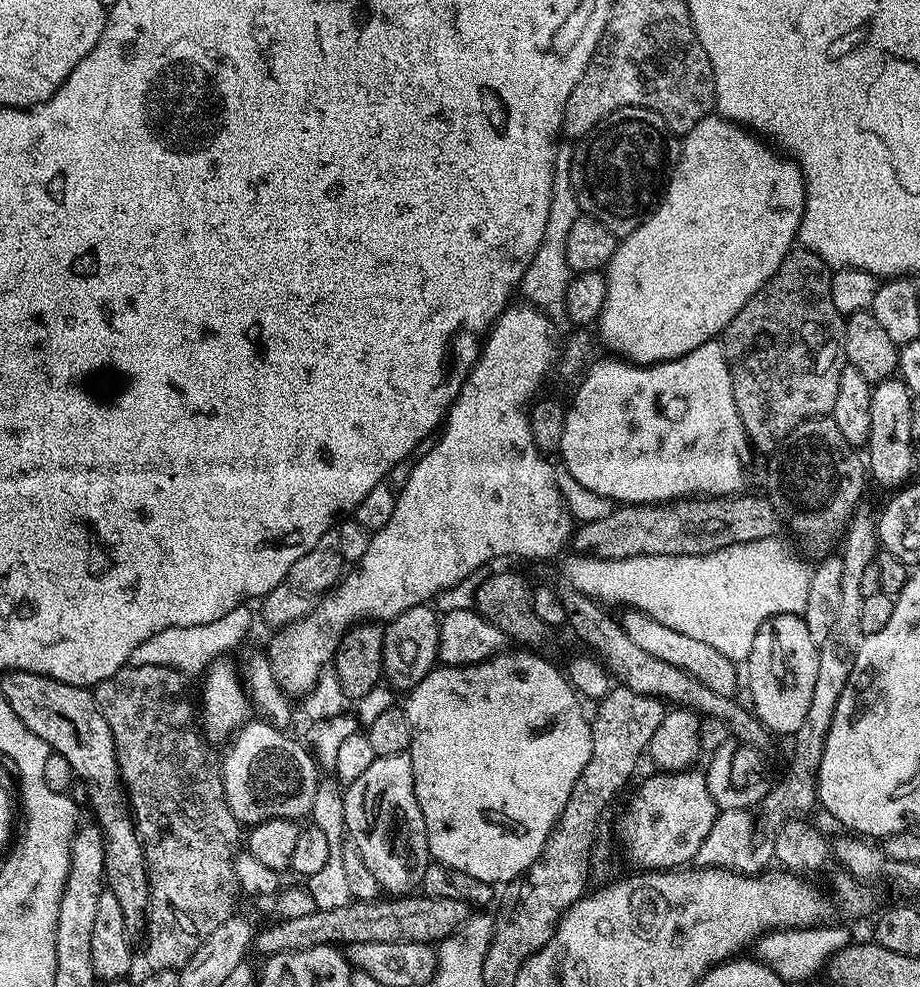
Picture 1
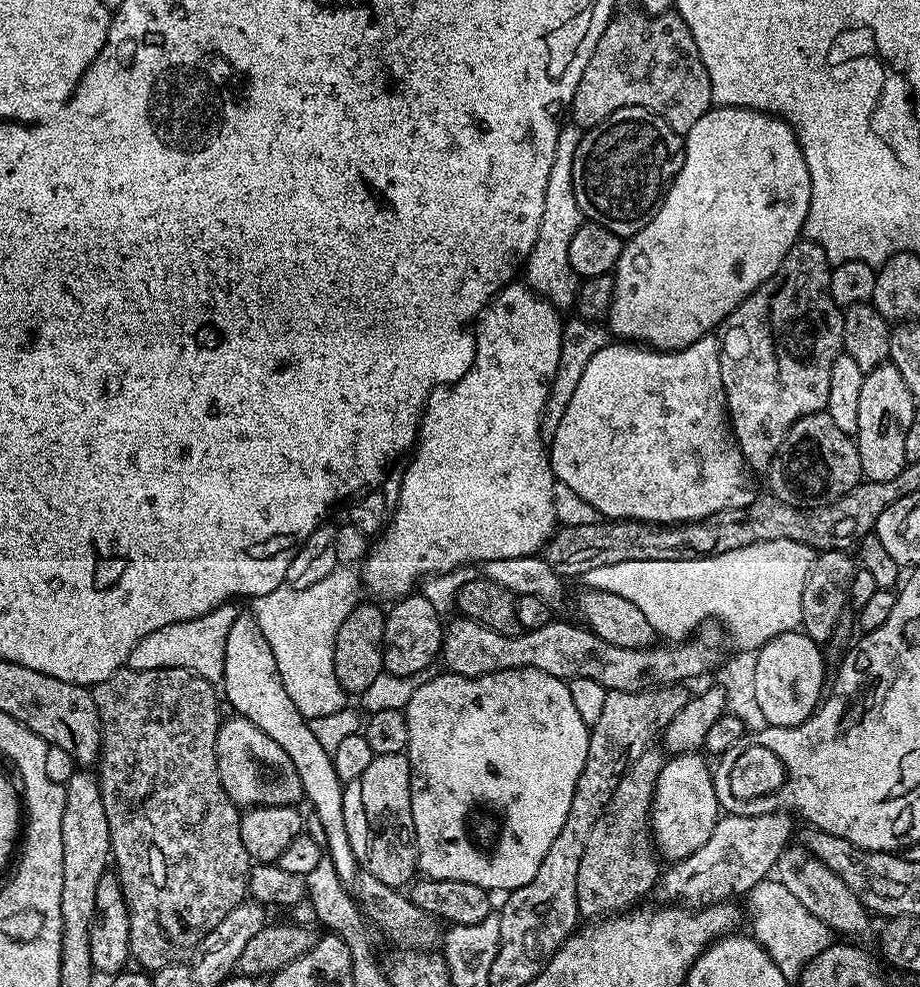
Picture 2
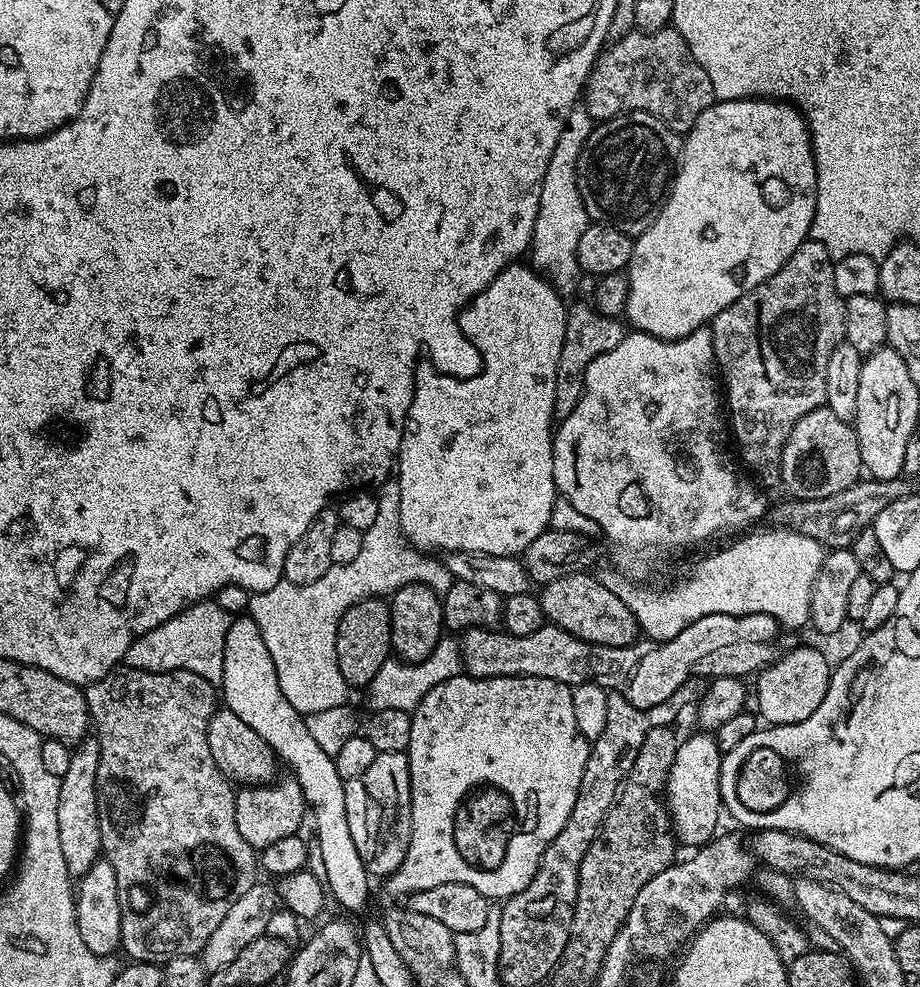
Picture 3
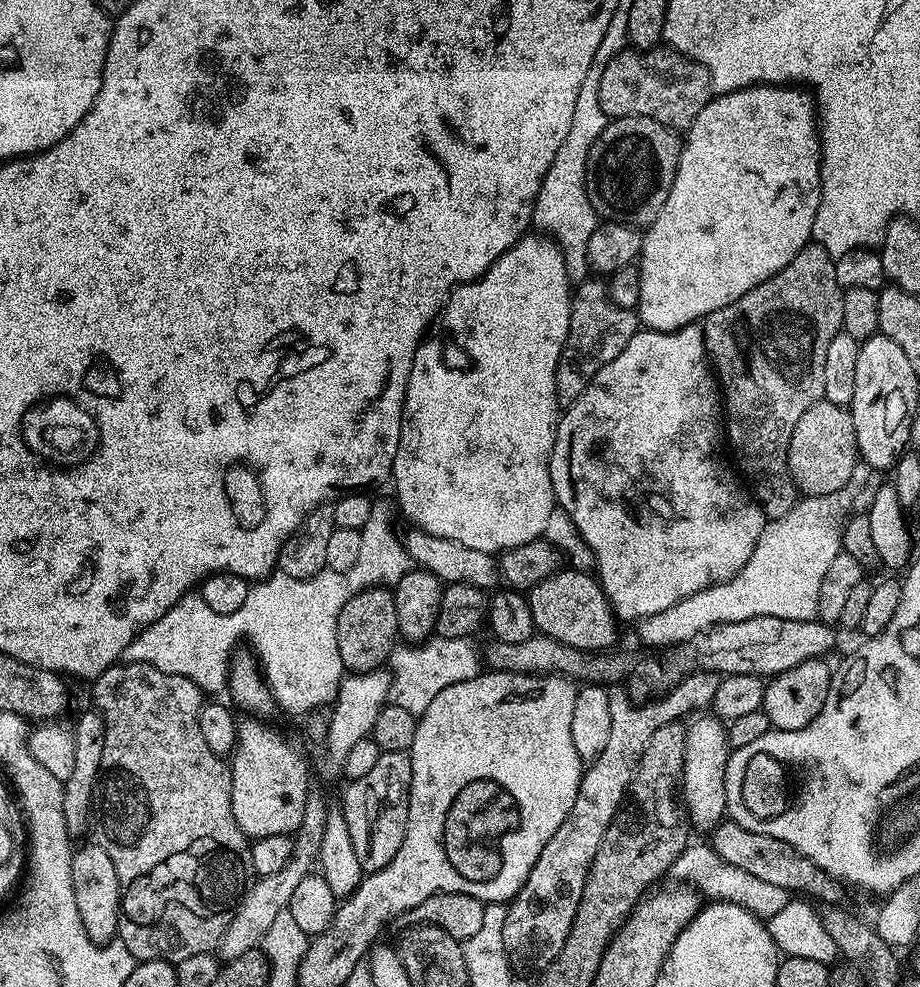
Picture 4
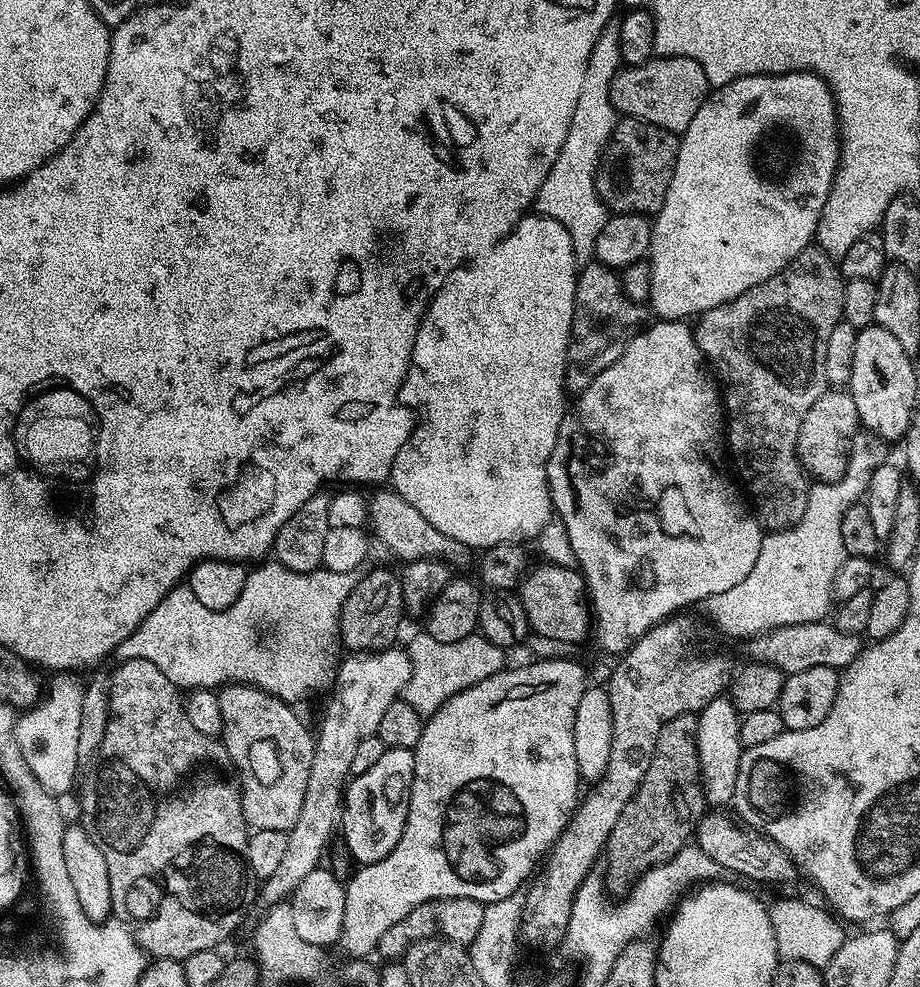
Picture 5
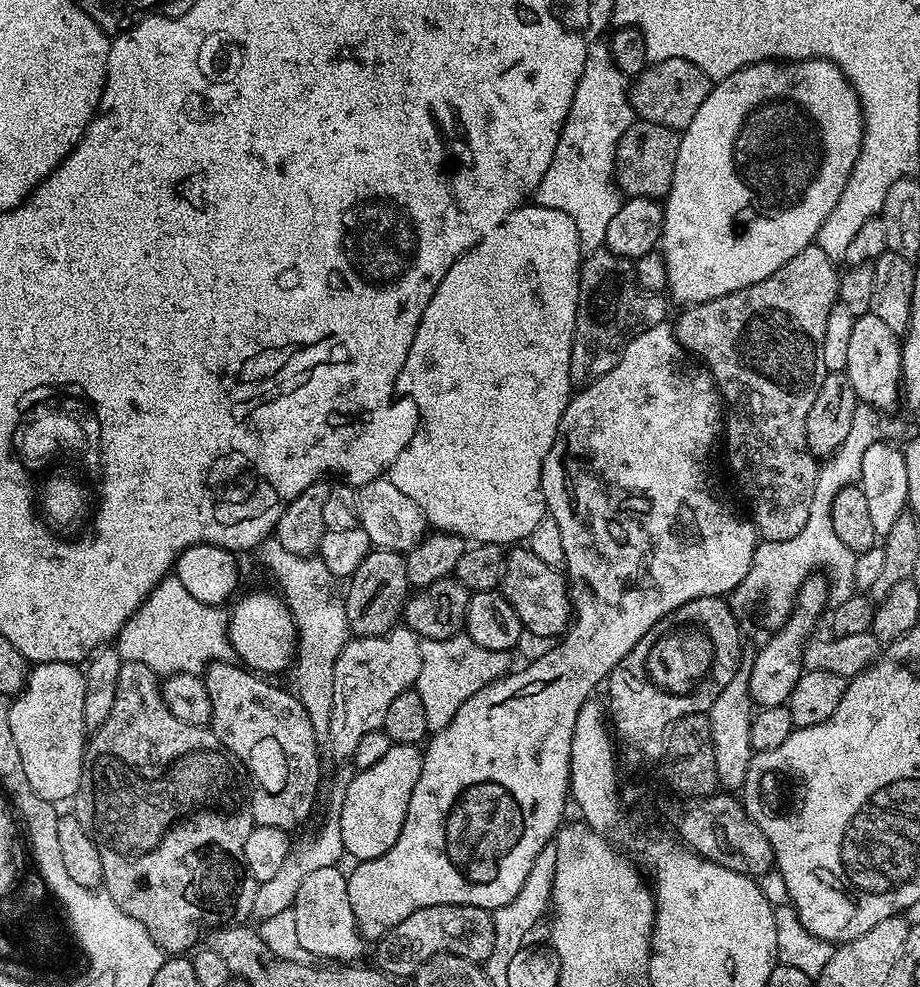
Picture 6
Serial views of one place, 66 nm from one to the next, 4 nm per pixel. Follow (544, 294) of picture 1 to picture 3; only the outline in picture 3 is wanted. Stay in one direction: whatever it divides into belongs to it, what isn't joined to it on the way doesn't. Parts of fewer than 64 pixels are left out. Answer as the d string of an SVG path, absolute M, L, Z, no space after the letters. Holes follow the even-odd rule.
M577 106L570 110L554 154L550 154L550 166L546 166L546 178L542 178L542 194L538 198L538 218L534 218L534 234L530 245L531 267L541 273L556 288L559 296L571 298L582 281L578 262L578 238L590 223L588 211L584 209L582 194L576 181L576 160L582 154L582 146L590 138L594 127L592 115Z

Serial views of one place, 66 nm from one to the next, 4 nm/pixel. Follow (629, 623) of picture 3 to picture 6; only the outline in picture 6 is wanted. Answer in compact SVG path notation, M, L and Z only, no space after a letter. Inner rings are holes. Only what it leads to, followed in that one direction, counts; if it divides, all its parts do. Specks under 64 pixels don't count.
M512 546L507 549L499 591L504 593L506 602L514 606L514 614L518 614L529 637L559 638L568 631L568 625L573 623L572 597L565 573L554 566L546 566L542 558L532 553L531 547Z

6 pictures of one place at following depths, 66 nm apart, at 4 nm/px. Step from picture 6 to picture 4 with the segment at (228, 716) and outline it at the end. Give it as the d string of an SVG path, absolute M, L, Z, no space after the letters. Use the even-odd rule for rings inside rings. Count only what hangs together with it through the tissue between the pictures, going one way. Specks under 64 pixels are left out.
M244 718L236 725L236 747L230 756L232 769L232 809L234 822L244 831L244 835L257 840L270 838L270 834L292 834L302 822L306 802L310 795L308 789L308 760L304 752L284 732L271 728L260 718Z

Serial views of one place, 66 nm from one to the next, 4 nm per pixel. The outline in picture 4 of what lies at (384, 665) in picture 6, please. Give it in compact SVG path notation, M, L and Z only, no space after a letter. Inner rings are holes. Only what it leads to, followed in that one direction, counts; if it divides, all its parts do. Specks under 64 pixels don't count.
M375 668L372 672L354 672L345 675L340 682L340 689L330 705L328 719L328 736L322 743L324 757L320 760L320 768L328 776L339 777L343 770L346 756L359 739L371 737L374 718L388 701L389 684L392 673L384 668ZM316 794L309 795L306 810L302 814L302 822L294 833L290 862L286 862L286 866L282 866L282 870L278 870L278 874L266 874L259 877L244 893L243 900L232 914L230 926L226 926L220 939L218 956L221 961L233 960L238 958L238 954L246 954L248 948L257 947L274 918L287 909L298 882L302 882L302 878L309 876L317 867L319 850L322 848L323 828L326 826L329 813L330 808L324 805L322 797L316 796Z

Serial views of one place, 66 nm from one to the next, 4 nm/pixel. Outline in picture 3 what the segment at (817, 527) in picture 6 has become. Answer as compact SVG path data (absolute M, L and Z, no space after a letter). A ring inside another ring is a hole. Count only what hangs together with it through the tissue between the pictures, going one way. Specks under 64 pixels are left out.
M768 526L765 532L756 531L741 535L736 538L741 540L734 541L729 548L706 557L685 580L661 592L647 592L643 583L619 570L599 573L598 579L610 594L618 594L626 602L640 624L641 633L649 640L674 638L674 634L682 634L690 622L706 614L745 616L761 612L770 614L785 629L800 628L803 624L805 627L809 623L810 586L814 586L814 574L822 566L824 545L787 528Z

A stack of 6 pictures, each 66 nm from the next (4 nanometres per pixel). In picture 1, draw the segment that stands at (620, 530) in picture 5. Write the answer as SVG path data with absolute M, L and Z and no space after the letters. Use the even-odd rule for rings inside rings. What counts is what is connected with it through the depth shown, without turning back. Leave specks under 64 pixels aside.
M719 339L708 340L702 346L690 350L690 354L680 356L676 360L664 360L661 364L633 364L623 358L608 359L612 360L600 360L596 365L593 363L583 373L579 381L581 384L577 386L576 393L572 396L572 404L570 400L567 405L558 453L558 459L564 463L561 464L563 471L569 472L581 486L586 486L586 490L594 490L594 494L607 496L617 505L671 504L674 500L734 496L745 491L744 459L747 458L748 452L750 453L750 445L744 434L738 406L734 402L734 386L730 382L724 346Z

